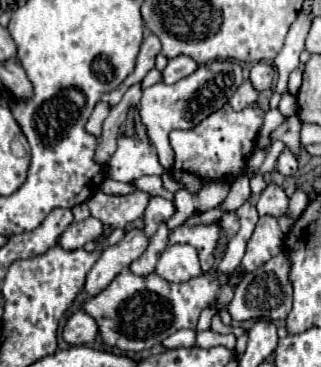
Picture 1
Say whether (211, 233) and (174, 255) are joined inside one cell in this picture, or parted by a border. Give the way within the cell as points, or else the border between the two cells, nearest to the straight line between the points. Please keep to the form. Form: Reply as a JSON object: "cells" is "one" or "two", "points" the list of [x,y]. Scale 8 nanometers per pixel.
{"cells":"two","points":[[169,245],[191,244],[191,246],[194,246],[197,249],[199,255],[202,271]]}

